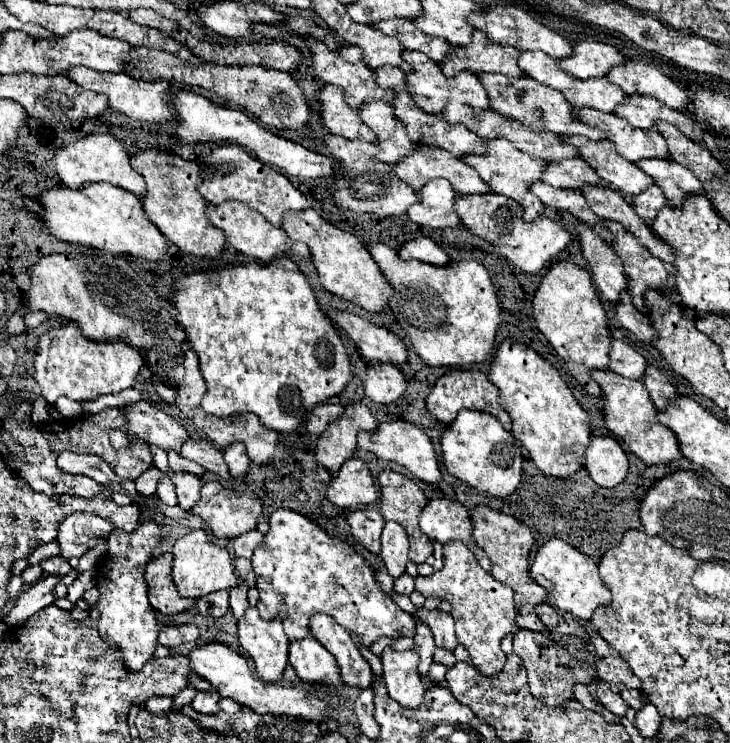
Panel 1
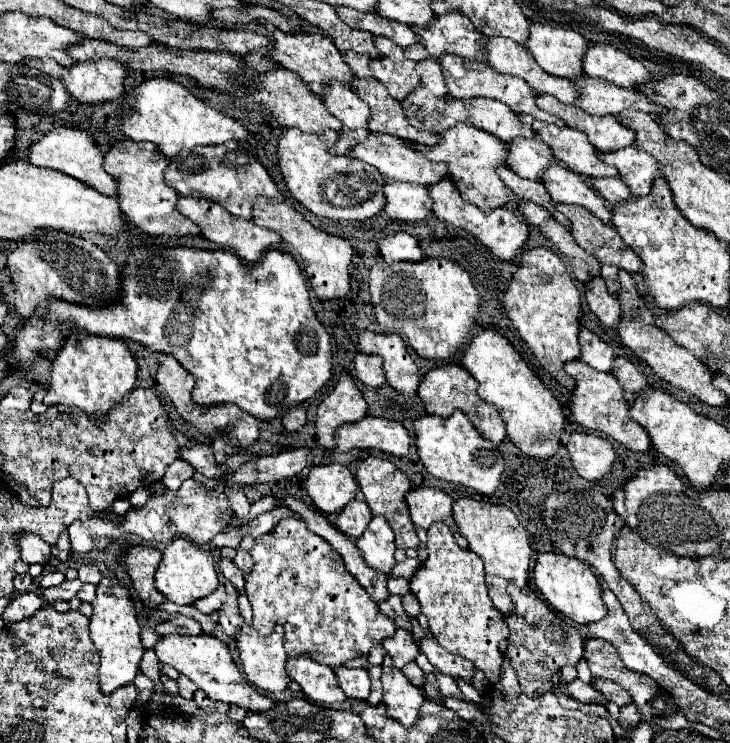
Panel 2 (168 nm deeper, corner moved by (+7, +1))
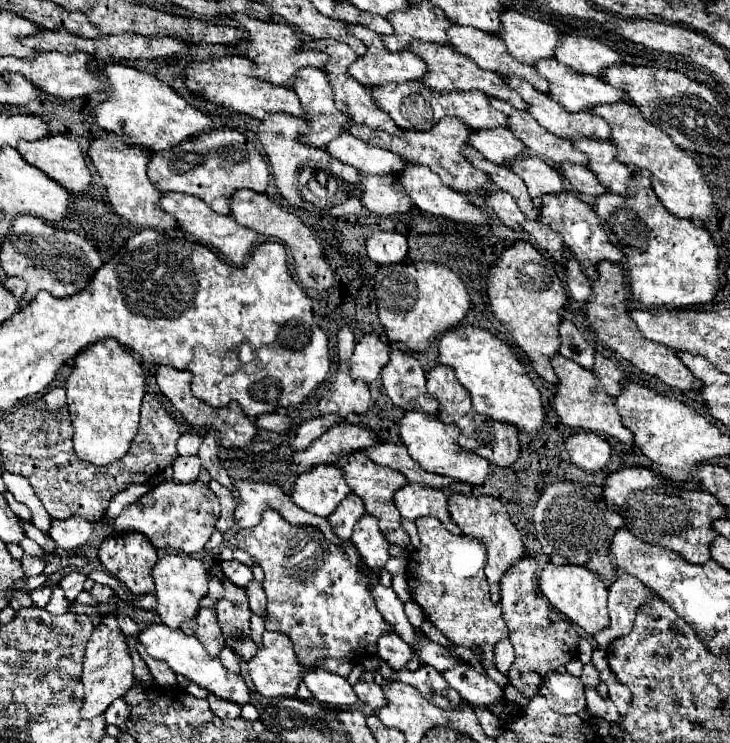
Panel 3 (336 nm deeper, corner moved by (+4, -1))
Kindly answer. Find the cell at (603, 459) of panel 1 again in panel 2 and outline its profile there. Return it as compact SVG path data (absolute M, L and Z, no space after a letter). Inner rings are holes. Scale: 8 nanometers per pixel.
M585 432L571 434L567 450L573 468L585 480L603 478L611 470L611 464L615 462L615 452L611 448L611 442L595 434L585 434Z

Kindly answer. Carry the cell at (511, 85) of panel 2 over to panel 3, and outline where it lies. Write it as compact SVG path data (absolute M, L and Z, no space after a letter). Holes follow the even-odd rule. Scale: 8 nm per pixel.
M412 42L410 50L420 56L426 64L428 64L428 78L424 80L424 84L436 92L442 92L442 94L450 94L450 92L458 92L458 90L480 90L492 98L498 98L498 100L504 100L508 102L510 106L514 106L516 110L528 110L528 104L520 98L520 94L516 90L512 90L504 78L496 72L488 72L488 70L482 70L476 66L476 62L472 62L468 56L448 48L448 46L436 46L436 44L424 44L424 42Z

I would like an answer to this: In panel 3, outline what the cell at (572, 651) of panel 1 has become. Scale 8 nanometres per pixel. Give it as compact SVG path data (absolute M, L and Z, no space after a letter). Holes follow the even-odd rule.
M522 558L520 562L516 562L516 566L512 566L512 570L506 570L500 586L504 622L510 630L510 642L516 652L516 660L508 670L508 680L522 696L532 698L538 694L546 674L558 670L560 666L566 666L570 660L576 658L580 634L576 632L574 624L564 618L554 606L550 606L548 600L542 596L540 588L536 586L534 558Z

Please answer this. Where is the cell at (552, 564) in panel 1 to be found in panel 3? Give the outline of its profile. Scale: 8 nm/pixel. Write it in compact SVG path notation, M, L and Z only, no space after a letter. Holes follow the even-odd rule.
M548 562L546 568L542 570L540 578L538 578L538 586L540 586L542 594L548 598L548 602L556 610L560 610L566 618L570 618L574 624L578 624L588 636L592 636L598 630L602 630L604 626L608 626L608 622L610 622L608 606L606 606L608 588L600 580L600 576L590 572L588 568L574 566L574 564L556 566L556 564Z

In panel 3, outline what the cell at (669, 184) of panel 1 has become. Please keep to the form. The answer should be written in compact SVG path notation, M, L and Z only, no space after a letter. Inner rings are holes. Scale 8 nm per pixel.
M576 140L574 146L588 154L588 168L596 172L600 182L604 182L614 194L630 194L632 170L618 160L618 148L612 142L600 140Z

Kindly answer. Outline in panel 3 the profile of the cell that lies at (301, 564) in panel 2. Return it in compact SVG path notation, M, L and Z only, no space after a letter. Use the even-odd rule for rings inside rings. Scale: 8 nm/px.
M274 510L264 512L258 526L240 530L238 546L254 556L264 570L262 586L268 596L264 614L266 630L288 634L302 668L312 668L322 658L348 658L356 662L366 656L374 656L378 638L392 632L392 626L376 610L372 596L368 596L368 582L360 578L360 554L354 546L352 550L340 550L338 546L332 546L332 542L328 542L318 530L296 528Z

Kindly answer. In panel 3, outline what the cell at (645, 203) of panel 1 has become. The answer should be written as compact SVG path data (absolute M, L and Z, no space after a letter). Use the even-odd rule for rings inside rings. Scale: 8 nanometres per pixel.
M558 166L560 172L564 174L564 178L580 192L580 194L588 194L588 196L600 196L606 194L608 188L596 178L596 174L592 170L588 170L586 166Z

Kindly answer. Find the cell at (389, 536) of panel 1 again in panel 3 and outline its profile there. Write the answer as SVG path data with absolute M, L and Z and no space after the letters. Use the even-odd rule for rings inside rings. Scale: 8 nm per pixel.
M366 514L366 518L360 518L350 542L358 548L370 570L382 570L390 558L390 544L378 526L378 520L370 514Z

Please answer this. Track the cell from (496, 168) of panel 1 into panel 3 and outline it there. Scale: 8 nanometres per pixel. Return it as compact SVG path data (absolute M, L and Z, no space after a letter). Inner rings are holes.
M442 118L442 122L438 122L434 128L424 130L424 132L412 132L412 130L404 130L404 134L400 136L392 136L388 132L380 132L380 130L370 130L366 126L358 126L352 124L352 132L354 136L362 138L364 142L370 142L374 146L386 148L390 152L402 154L406 160L416 162L416 164L424 164L428 166L432 172L436 172L442 178L442 184L456 190L456 192L464 192L464 194L482 194L488 190L490 186L490 178L488 174L484 174L482 170L476 170L470 160L464 156L464 148L468 148L468 138L474 132L468 124L464 124L460 118Z

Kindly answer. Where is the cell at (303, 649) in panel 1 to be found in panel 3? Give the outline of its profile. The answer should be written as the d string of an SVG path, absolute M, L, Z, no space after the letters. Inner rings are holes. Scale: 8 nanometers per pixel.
M310 668L302 672L302 682L318 702L334 708L346 708L358 700L346 678L324 668Z

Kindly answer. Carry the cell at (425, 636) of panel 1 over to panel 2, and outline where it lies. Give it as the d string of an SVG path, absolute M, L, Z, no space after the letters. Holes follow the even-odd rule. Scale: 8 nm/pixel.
M399 628L395 632L395 636L383 640L381 646L387 650L387 654L393 660L393 666L397 666L397 668L403 668L405 664L413 662L415 656L419 654L419 648L413 642L413 636L407 630L403 630L403 628Z

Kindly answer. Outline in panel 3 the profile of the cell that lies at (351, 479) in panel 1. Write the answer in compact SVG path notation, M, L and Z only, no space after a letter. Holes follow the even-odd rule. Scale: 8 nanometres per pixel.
M320 464L298 476L292 500L316 516L330 516L350 492L352 490L344 482L344 474L338 466Z

